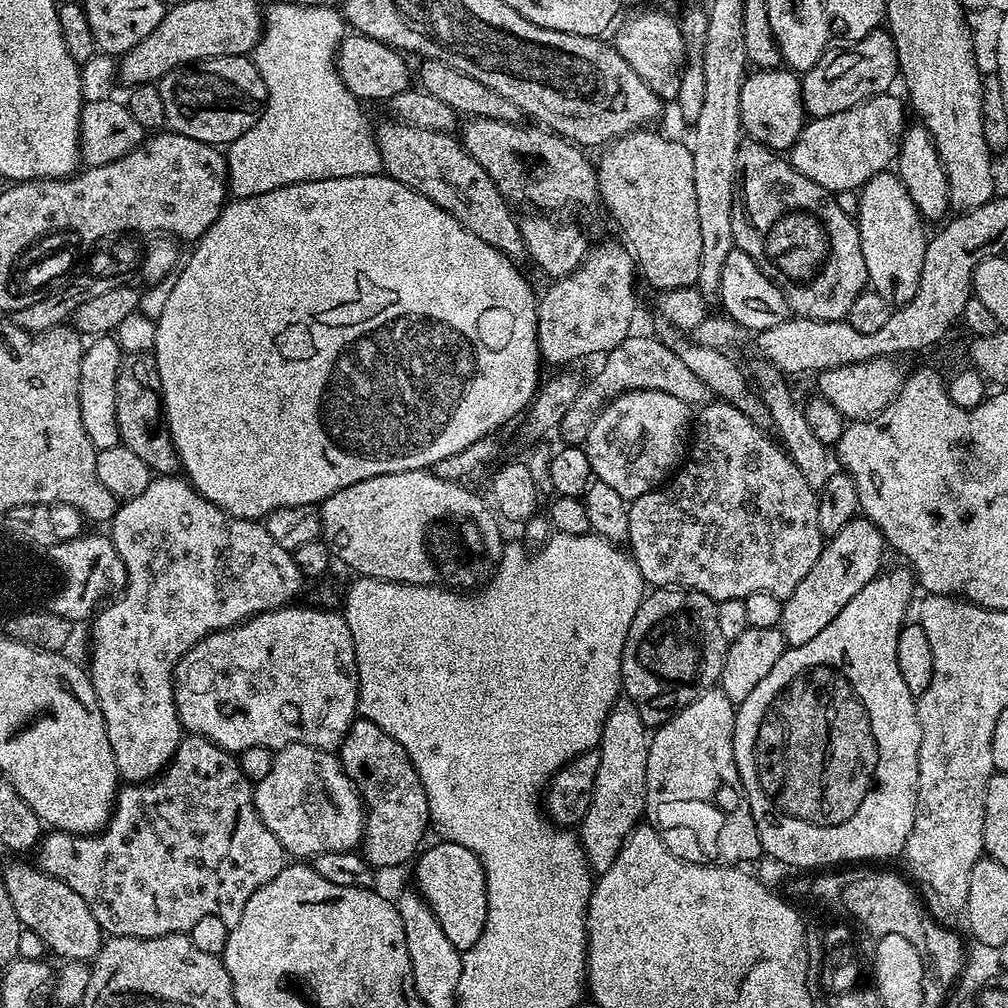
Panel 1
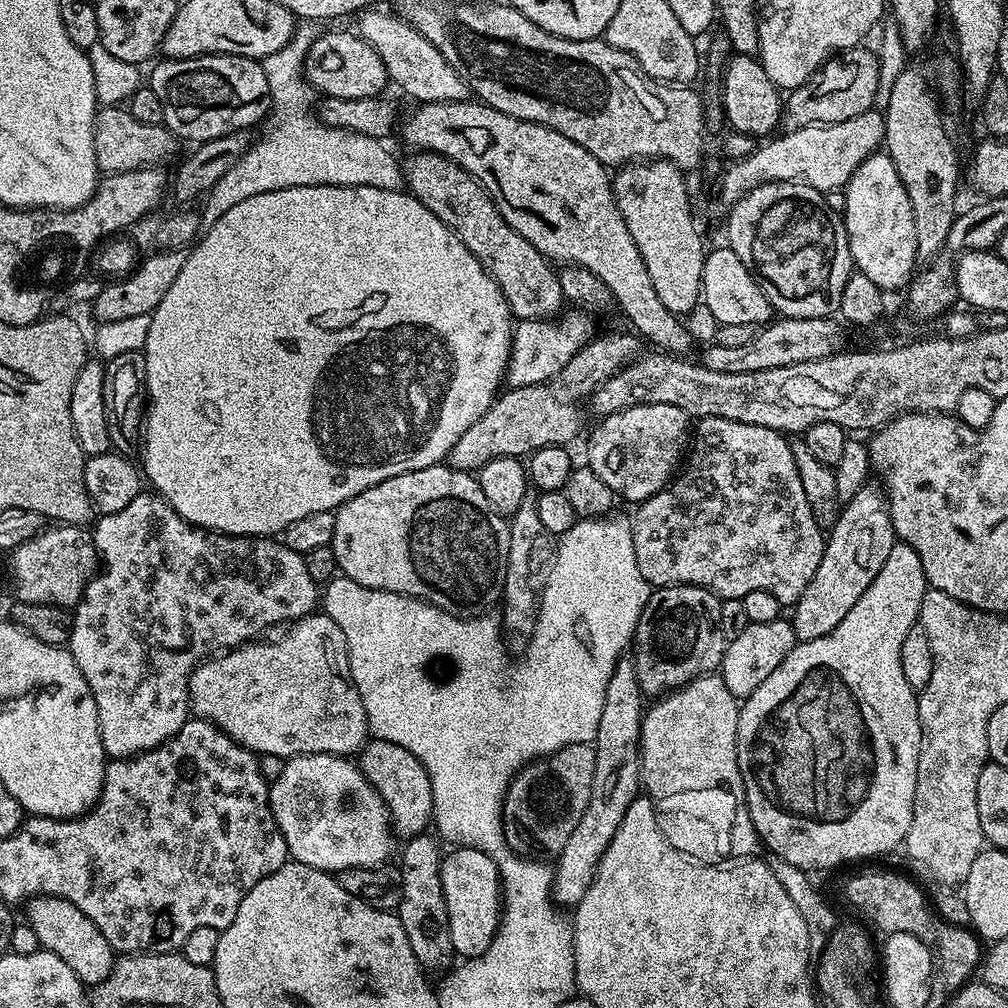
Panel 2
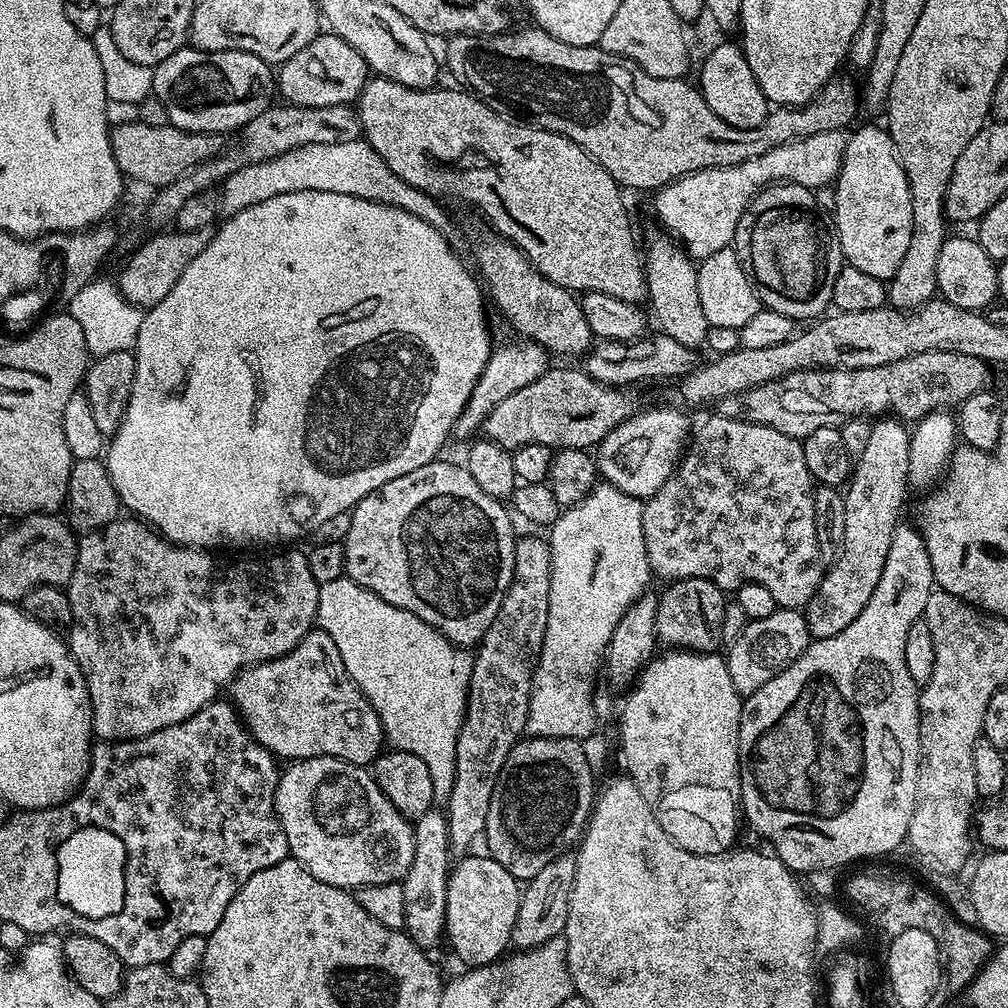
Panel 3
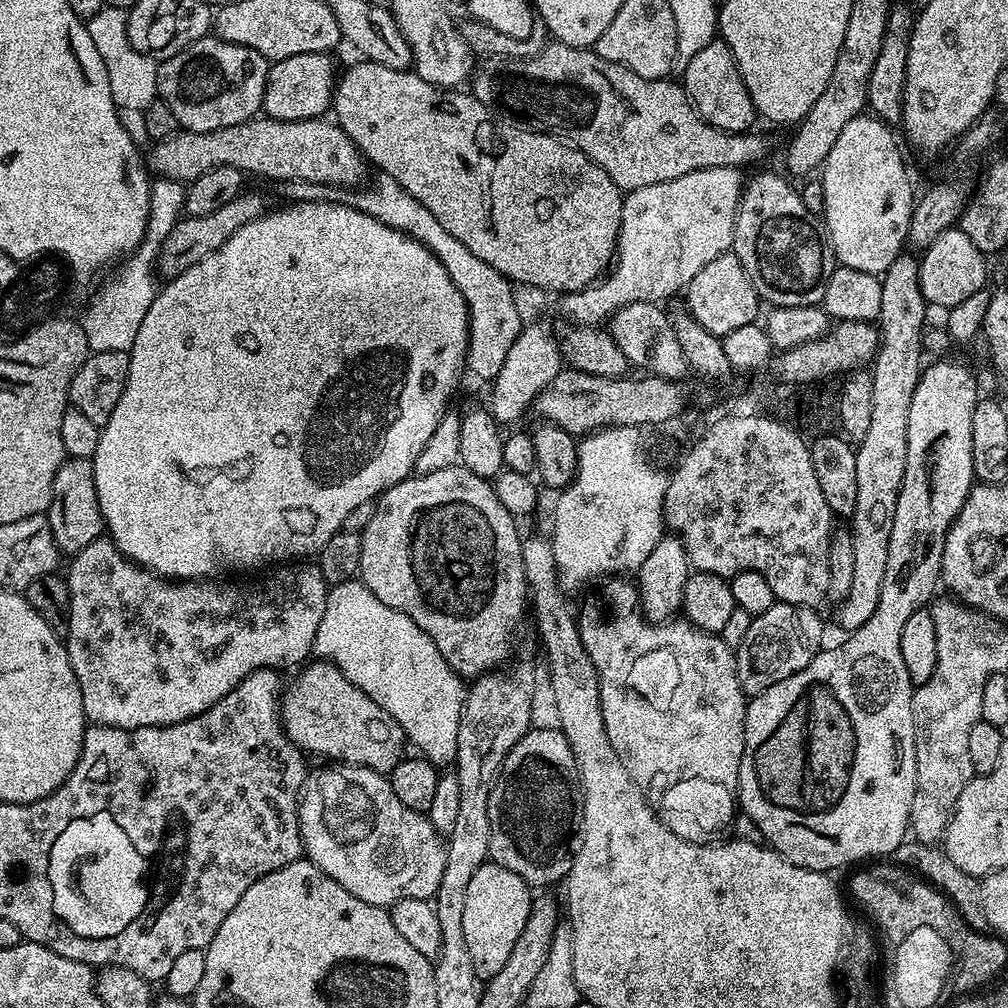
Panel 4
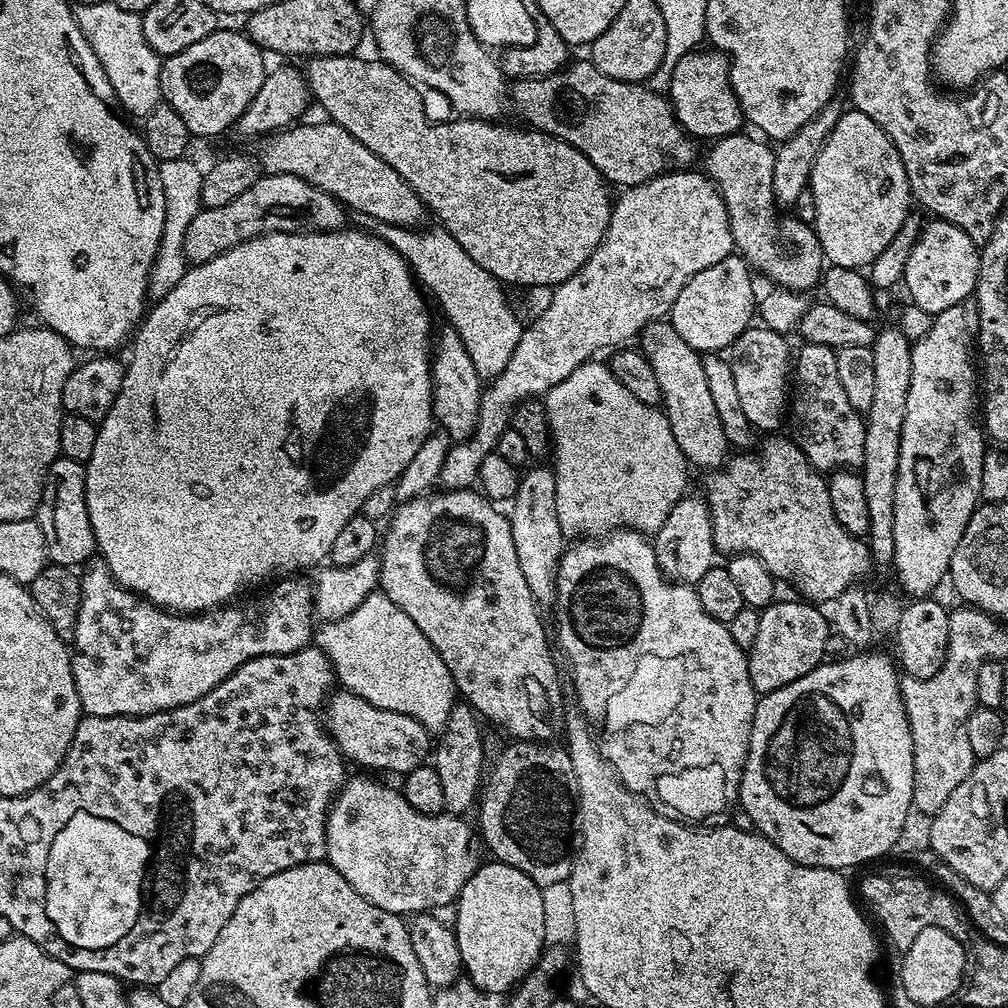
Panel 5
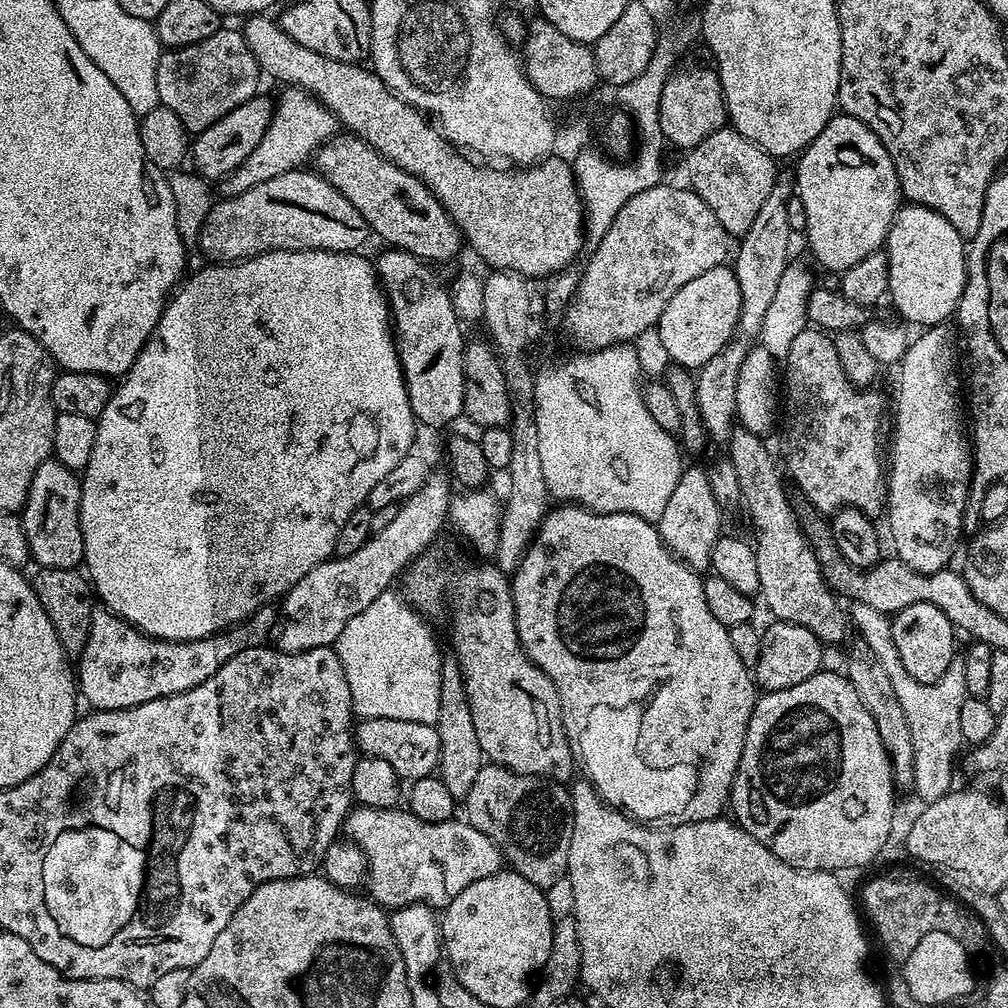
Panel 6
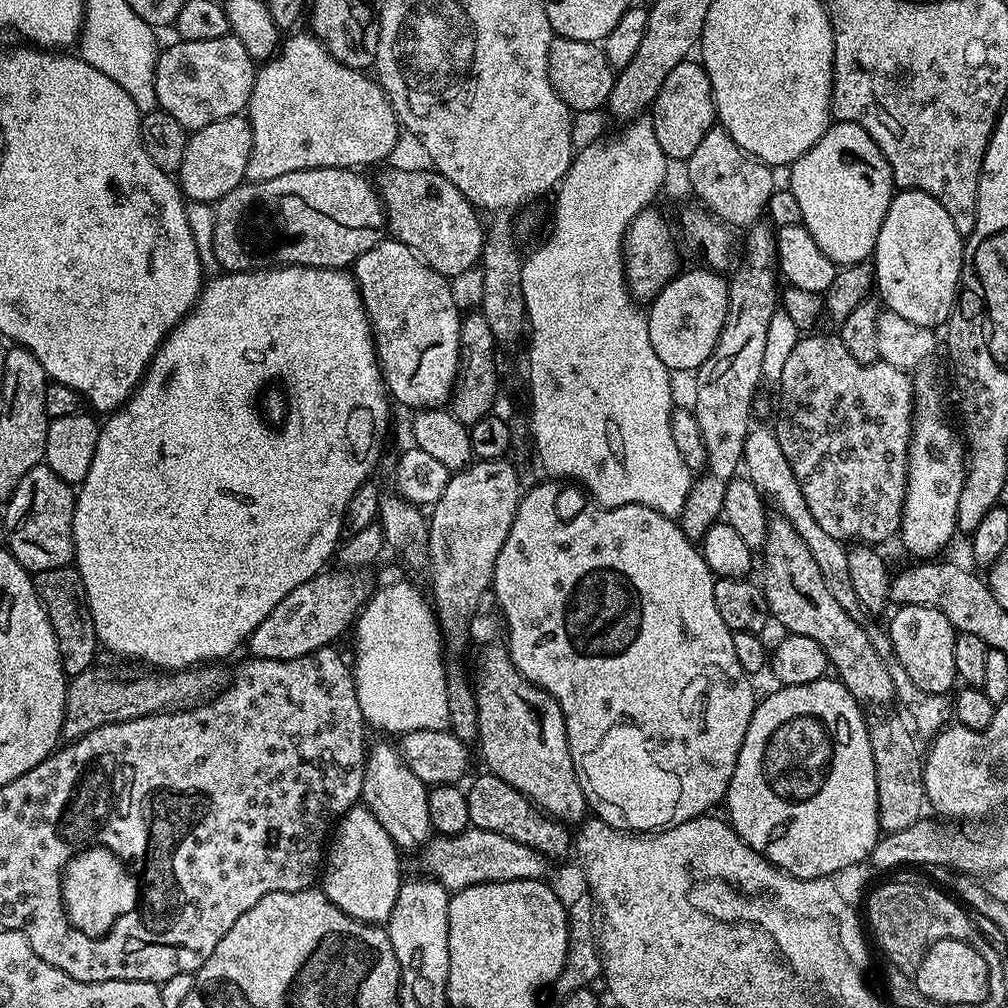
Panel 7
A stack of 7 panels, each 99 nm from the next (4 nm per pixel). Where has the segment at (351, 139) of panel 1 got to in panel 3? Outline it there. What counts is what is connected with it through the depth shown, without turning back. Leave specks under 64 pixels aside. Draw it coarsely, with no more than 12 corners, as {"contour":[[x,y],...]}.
{"contour":[[368,141],[307,144],[242,166],[225,217],[266,198],[330,190],[398,206],[469,251],[439,199],[402,182]]}

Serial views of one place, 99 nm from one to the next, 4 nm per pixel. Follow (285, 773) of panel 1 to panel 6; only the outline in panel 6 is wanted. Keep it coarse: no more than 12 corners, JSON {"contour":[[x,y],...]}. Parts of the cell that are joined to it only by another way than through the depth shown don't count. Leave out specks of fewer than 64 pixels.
{"contour":[[356,806],[343,831],[388,910],[447,906],[502,868],[460,818]]}

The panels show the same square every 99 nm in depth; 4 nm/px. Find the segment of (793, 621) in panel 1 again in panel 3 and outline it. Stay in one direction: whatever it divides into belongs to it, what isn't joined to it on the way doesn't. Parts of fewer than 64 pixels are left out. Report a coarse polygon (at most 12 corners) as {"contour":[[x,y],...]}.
{"contour":[[872,424],[846,542],[803,609],[812,640],[862,614],[910,493],[910,432]]}

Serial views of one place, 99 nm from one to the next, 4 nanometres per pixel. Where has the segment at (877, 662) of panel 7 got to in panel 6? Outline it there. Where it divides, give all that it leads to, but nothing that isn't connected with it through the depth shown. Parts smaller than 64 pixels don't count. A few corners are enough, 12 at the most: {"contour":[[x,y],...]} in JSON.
{"contour":[[743,426],[738,474],[758,558],[759,595],[821,645],[849,639],[788,501],[781,465]]}

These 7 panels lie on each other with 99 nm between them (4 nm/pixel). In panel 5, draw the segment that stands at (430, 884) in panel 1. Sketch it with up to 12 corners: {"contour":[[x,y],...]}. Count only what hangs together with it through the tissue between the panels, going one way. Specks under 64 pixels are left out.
{"contour":[[499,862],[454,901],[464,972],[508,994],[546,947],[541,885]]}

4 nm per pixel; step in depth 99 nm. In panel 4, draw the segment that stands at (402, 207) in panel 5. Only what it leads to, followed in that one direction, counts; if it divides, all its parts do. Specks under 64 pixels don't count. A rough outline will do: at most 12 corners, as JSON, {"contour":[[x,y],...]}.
{"contour":[[253,118],[155,141],[157,177],[218,166],[356,186],[366,161],[328,118]]}

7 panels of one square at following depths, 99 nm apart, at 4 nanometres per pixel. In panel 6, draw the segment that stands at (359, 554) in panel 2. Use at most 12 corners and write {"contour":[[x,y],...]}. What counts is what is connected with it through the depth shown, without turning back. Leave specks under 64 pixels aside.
{"contour":[[421,553],[402,592],[448,611],[485,757],[571,781],[558,690],[495,563]]}

